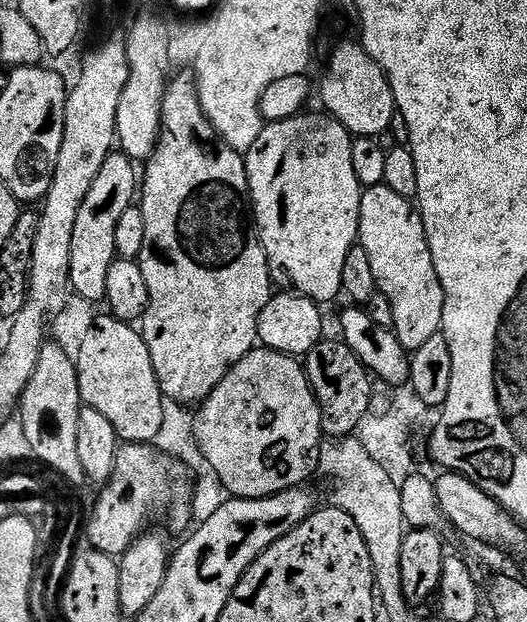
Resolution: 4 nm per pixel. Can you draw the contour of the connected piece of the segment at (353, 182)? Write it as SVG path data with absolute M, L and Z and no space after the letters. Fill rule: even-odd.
M309 112L267 123L260 138L256 138L256 142L244 153L244 159L250 183L252 219L258 243L268 258L271 281L279 289L326 306L329 300L340 296L348 250L359 243L360 202L364 189L356 178L356 169L352 167L354 140L350 131L329 114Z

